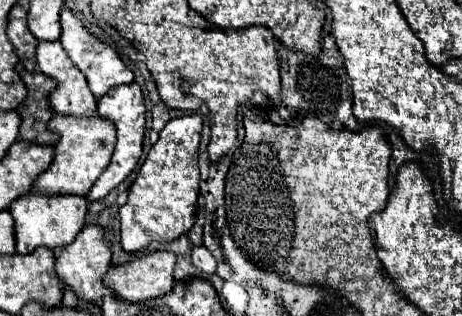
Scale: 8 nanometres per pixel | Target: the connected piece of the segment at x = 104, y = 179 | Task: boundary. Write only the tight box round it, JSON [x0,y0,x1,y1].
[87,82,147,200]

